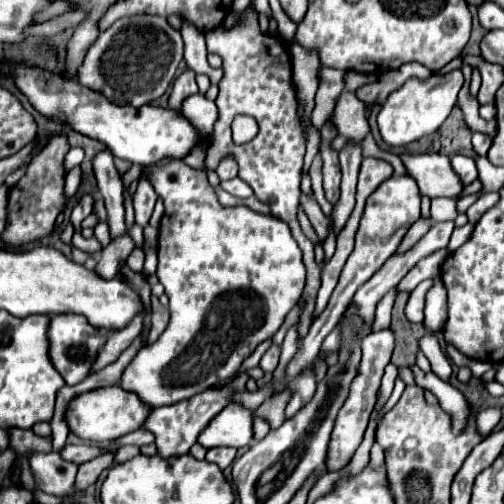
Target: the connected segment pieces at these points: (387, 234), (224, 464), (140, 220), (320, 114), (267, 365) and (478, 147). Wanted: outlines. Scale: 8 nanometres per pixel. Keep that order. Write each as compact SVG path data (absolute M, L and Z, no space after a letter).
M394 174L376 188L376 192L366 202L366 210L362 214L360 228L356 232L356 244L354 244L354 250L352 250L346 266L342 270L338 286L334 288L332 298L330 298L328 306L324 308L324 312L310 326L310 334L306 336L306 342L302 342L302 354L296 354L290 360L290 364L286 368L286 382L294 374L298 374L298 370L302 370L302 362L310 362L310 364L314 362L314 358L320 354L320 346L322 346L324 338L338 324L338 318L342 316L342 310L346 310L346 302L350 302L350 298L354 296L358 286L362 286L368 278L372 278L372 274L382 268L386 258L390 258L398 250L404 234L408 232L408 228L418 218L420 218L420 190L418 190L418 184L414 182L412 176Z
M210 448L206 454L206 460L218 464L222 470L228 468L236 458L236 448Z
M140 178L138 190L134 192L134 210L136 210L136 224L146 228L148 220L154 212L154 204L156 204L156 192L152 188L152 184L146 178Z
M322 68L322 80L316 94L318 104L314 108L314 126L318 130L328 122L328 116L334 112L334 102L344 92L344 76L346 76L344 70Z
M270 346L268 348L268 352L262 356L262 360L260 360L260 368L264 370L264 372L272 372L274 368L276 368L276 364L278 364L278 358L280 358L280 346Z
M476 132L472 136L472 146L474 146L474 152L476 154L482 154L484 156L490 150L490 146L492 146L492 138L488 134L484 134L484 132Z

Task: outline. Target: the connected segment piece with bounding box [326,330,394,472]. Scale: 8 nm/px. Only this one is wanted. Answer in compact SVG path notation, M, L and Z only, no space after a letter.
M382 330L378 334L368 334L364 338L364 342L362 342L362 362L360 362L360 368L358 368L358 376L352 380L350 396L344 402L344 406L340 408L338 418L336 418L336 426L332 430L330 456L326 460L328 472L344 468L348 464L348 460L352 458L352 454L356 452L356 448L360 446L364 430L366 430L368 420L370 420L370 414L372 414L374 404L376 404L376 392L378 392L378 386L380 386L380 378L384 374L384 366L390 362L392 350L394 350L394 334L390 330Z

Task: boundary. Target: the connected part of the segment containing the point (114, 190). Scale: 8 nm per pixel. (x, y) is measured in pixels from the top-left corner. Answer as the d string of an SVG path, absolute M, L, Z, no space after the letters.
M108 148L98 152L92 160L92 166L94 166L100 194L106 202L110 234L112 234L112 238L116 238L116 236L124 234L126 228L124 228L124 206L122 206L122 180L114 166L112 152Z

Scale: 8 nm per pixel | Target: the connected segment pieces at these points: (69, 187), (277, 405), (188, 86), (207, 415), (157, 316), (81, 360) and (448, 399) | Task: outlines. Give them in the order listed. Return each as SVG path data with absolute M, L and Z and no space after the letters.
M76 166L76 168L72 168L68 172L68 176L66 176L66 196L68 198L72 198L78 192L82 180L84 180L84 174L82 174L82 168L80 166Z
M286 390L282 394L274 396L264 406L258 406L256 414L264 416L270 422L270 428L278 428L282 424L282 418L284 418L284 408L286 408Z
M182 72L176 82L174 82L174 88L172 88L172 94L170 94L170 102L168 102L168 108L172 110L180 110L180 104L186 96L190 94L196 94L198 92L198 86L196 86L196 74L194 72Z
M240 372L228 384L224 384L222 388L208 388L208 390L204 390L202 394L198 394L190 400L152 410L152 414L148 416L144 428L150 430L156 436L158 454L162 458L170 458L172 454L186 454L190 450L190 446L196 442L196 438L200 436L200 432L210 424L210 420L232 402L234 394L244 392L248 380L250 380L250 376L246 372Z
M151 295L151 330L147 344L155 342L168 325L170 314L166 307L161 307L157 296Z
M62 314L62 316L54 316L50 320L50 326L48 326L50 362L68 386L78 384L88 374L88 370L96 358L96 352L100 346L104 346L104 342L106 342L106 330L94 330L84 318L80 318L76 314Z
M412 366L412 372L416 376L416 384L420 388L426 388L430 390L438 400L440 400L440 406L444 412L450 414L450 420L452 420L452 430L456 434L464 432L468 428L468 422L470 422L470 406L466 402L466 398L462 396L462 392L458 388L454 388L452 384L446 384L442 382L438 376L434 376L432 372L424 374L418 366Z

